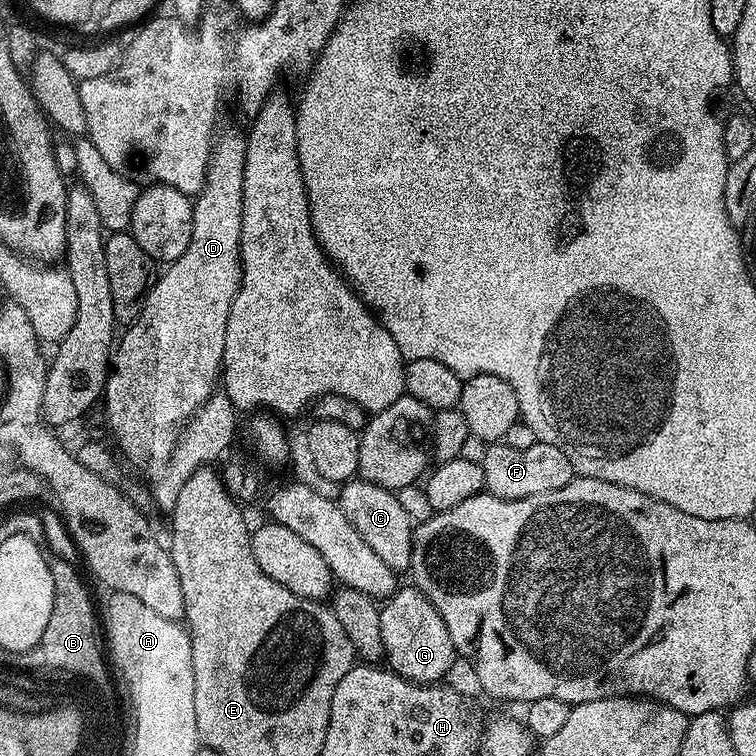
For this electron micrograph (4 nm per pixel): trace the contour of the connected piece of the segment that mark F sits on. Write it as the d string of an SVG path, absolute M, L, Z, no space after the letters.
M503 442L487 445L484 457L479 457L479 464L484 471L484 488L493 496L504 500L530 498L550 490L558 490L574 479L570 458L558 446L536 443L530 450L514 450L514 446Z

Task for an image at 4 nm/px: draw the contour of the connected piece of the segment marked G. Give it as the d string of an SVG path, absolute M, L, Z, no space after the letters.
M415 586L397 587L396 591L383 601L380 608L380 641L384 647L383 659L388 659L385 660L387 667L416 684L435 684L443 681L444 675L452 668L452 659L457 659L458 656L450 638L450 630L446 630L446 622L442 622L442 614L438 614L435 606Z

